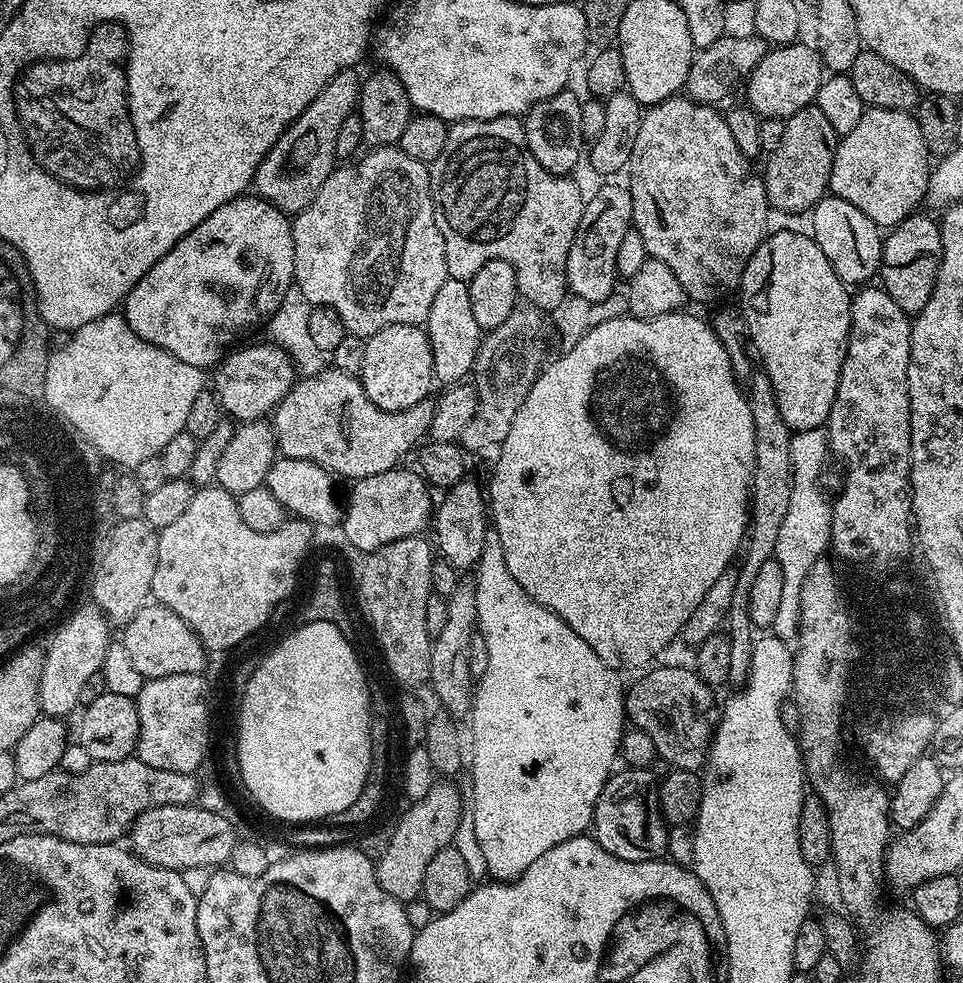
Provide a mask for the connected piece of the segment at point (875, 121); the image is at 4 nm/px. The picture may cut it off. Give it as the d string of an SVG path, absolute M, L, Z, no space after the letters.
M865 107L854 130L839 137L830 170L828 192L842 198L842 202L850 202L850 206L855 206L857 210L862 210L862 214L866 214L866 218L870 218L870 222L874 222L877 228L891 230L906 217L913 215L919 209L916 207L920 202L922 204L925 201L930 173L928 160L928 143L922 138L922 130L912 112Z

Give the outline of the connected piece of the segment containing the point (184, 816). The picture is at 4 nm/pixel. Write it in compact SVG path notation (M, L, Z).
M167 804L151 808L132 823L130 851L146 862L163 868L183 870L185 868L215 869L231 861L238 837L228 821L227 815L211 813L192 804Z

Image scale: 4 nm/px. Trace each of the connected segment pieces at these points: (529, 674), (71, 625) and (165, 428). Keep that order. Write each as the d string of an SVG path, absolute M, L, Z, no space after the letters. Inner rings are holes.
M489 530L482 546L482 558L478 558L474 569L474 583L476 585L476 605L478 606L478 636L482 641L487 660L494 660L496 674L485 674L483 672L478 678L474 688L474 703L470 709L470 721L472 720L472 756L470 752L470 768L472 764L472 800L470 796L470 806L472 802L472 832L476 835L476 848L480 851L480 856L484 859L484 864L488 867L488 872L493 881L511 882L530 867L546 850L566 842L572 836L579 836L589 831L592 822L592 811L596 808L598 794L602 794L602 786L607 782L618 764L620 754L620 738L626 731L626 717L624 715L624 694L625 685L620 685L621 673L615 668L611 668L558 614L554 614L546 606L534 602L522 586L518 586L514 574L510 574L510 566L506 566L506 554L502 554L502 538L494 530ZM504 674L504 704L500 706L500 682Z
M95 606L80 608L56 633L52 641L44 648L42 678L38 686L40 711L45 716L68 718L72 711L77 711L80 704L82 686L90 679L90 674L100 670L106 658L106 650L113 643L114 636L108 633L110 621Z
M120 314L98 318L75 329L71 336L72 340L66 341L64 348L51 353L52 367L47 371L48 399L68 416L67 427L79 433L91 447L93 444L106 459L125 464L128 470L159 456L166 442L170 442L174 434L184 431L194 398L205 391L205 369L190 366L174 358L174 354L138 338Z

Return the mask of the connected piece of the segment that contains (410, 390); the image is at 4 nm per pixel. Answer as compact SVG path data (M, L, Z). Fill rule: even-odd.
M395 324L367 337L366 358L358 379L374 406L397 412L429 399L428 391L434 385L433 370L434 358L427 331L418 324Z

